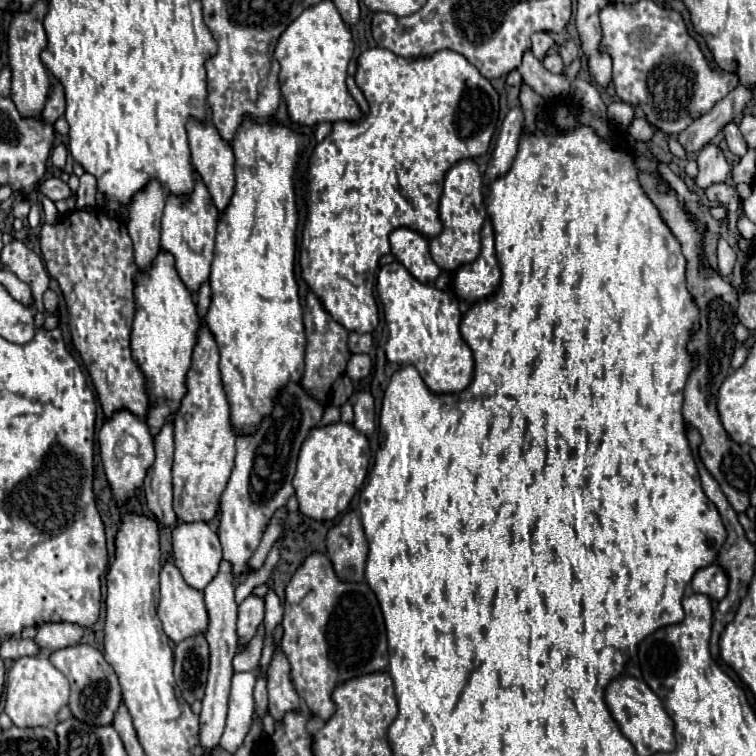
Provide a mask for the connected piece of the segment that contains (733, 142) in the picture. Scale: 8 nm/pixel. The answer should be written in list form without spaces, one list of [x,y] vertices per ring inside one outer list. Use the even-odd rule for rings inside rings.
[[[729,122],[729,124],[723,128],[723,132],[725,132],[725,140],[727,140],[727,146],[729,146],[729,150],[731,150],[735,156],[743,158],[749,146],[747,146],[747,142],[743,140],[743,136],[741,136],[741,132],[739,132],[737,124]]]

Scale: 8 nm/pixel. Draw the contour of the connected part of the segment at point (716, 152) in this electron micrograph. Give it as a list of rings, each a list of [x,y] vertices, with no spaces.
[[[705,144],[701,148],[697,156],[697,164],[699,164],[699,174],[695,180],[697,180],[697,186],[701,188],[709,188],[709,184],[729,178],[731,166],[727,164],[721,148],[715,144]]]

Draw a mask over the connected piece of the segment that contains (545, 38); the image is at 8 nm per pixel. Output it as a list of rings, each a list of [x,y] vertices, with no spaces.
[[[535,32],[535,34],[531,36],[531,52],[533,52],[539,60],[545,58],[547,46],[553,46],[553,44],[555,44],[555,42],[553,42],[553,38],[551,38],[547,32]]]

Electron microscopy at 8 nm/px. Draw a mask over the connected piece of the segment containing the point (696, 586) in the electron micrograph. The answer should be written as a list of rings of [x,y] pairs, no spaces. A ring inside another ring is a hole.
[[[713,562],[695,572],[691,580],[691,590],[707,594],[713,600],[721,600],[721,596],[725,596],[727,592],[727,584],[729,584],[729,578],[725,570],[719,566],[719,562]]]

